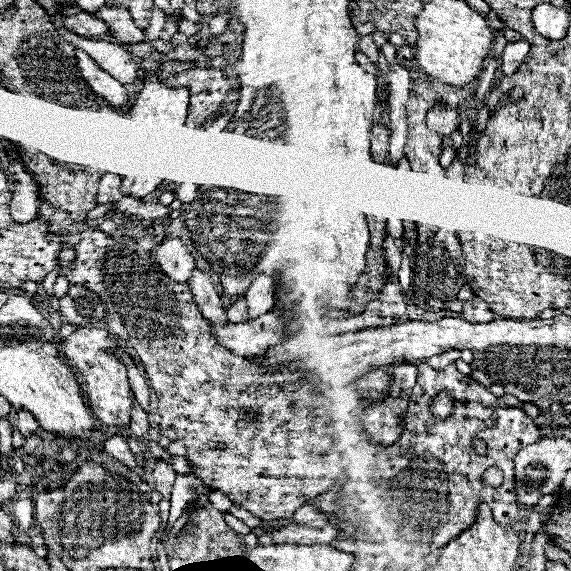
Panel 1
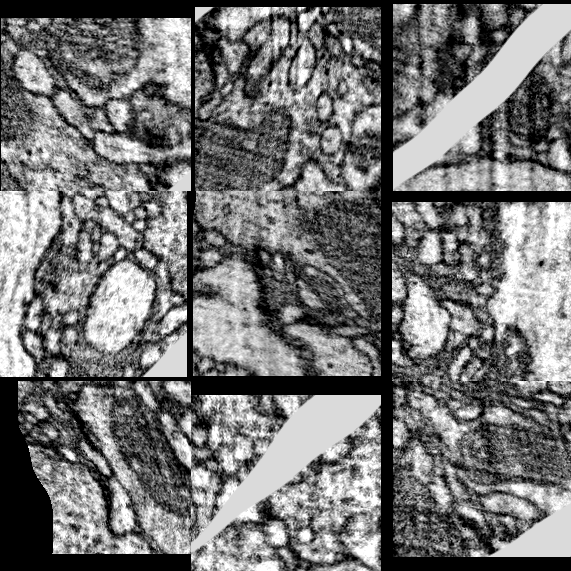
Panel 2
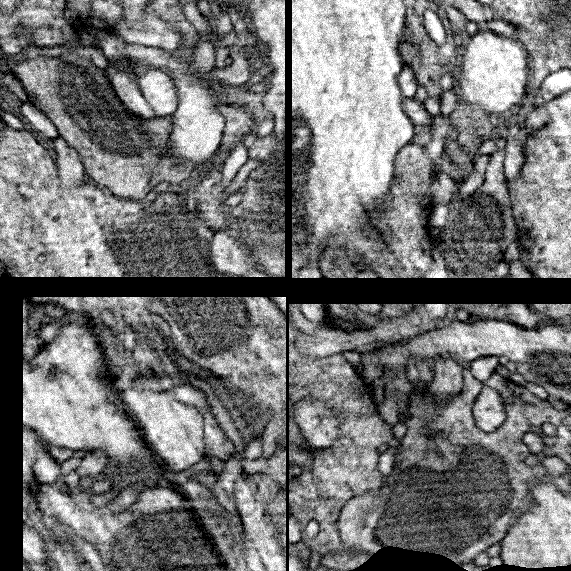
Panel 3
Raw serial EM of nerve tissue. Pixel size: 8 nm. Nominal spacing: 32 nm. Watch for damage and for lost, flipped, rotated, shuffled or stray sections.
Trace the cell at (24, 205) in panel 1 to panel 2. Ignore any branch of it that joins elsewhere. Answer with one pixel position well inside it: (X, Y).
(122, 518)

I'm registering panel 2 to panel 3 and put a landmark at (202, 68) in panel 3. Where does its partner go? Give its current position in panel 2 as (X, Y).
(430, 260)

